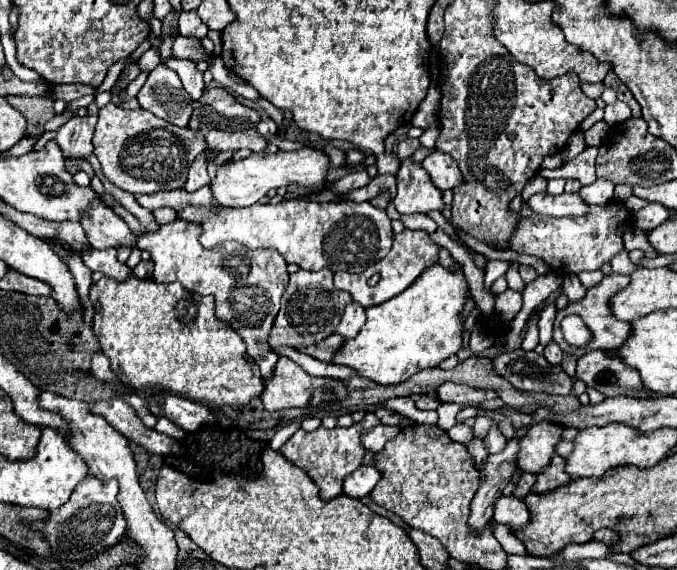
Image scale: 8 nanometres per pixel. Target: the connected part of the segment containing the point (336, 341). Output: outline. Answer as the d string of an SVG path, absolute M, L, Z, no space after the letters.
M332 334L328 336L326 340L320 340L318 344L310 344L310 346L304 346L300 352L316 358L316 360L322 360L322 362L330 362L334 352L342 346L342 336L340 334Z

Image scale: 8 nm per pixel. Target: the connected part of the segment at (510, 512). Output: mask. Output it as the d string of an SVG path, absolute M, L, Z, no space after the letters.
M500 496L500 500L496 500L496 522L516 530L528 522L528 516L528 508L522 500L514 496Z

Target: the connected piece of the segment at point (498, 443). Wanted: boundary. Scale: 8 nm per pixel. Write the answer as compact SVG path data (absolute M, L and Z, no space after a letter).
M492 422L490 430L488 430L488 436L484 438L484 446L486 446L486 450L488 450L490 454L496 454L496 452L500 452L500 450L506 446L506 438L504 438L502 432L498 430L498 424L496 424L496 422Z

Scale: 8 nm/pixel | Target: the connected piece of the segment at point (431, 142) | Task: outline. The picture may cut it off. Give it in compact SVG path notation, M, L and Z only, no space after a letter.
M434 125L429 129L426 129L419 138L421 146L424 146L426 148L435 147L435 143L439 134L440 134L440 130L437 127L437 125Z

